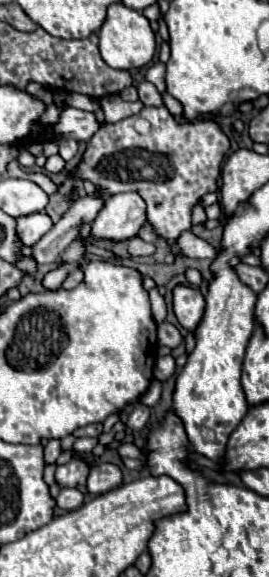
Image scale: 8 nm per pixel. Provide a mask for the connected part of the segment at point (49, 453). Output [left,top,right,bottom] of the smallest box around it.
[44,439,62,463]

